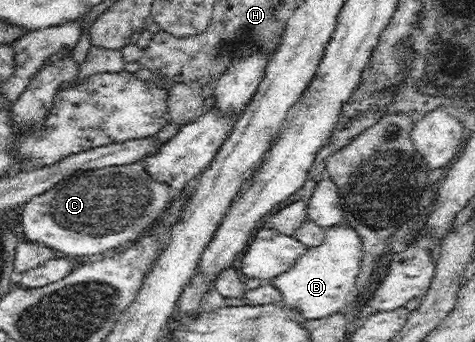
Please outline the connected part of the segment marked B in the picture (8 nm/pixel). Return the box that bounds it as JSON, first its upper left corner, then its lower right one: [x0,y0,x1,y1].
[270,224,363,320]

